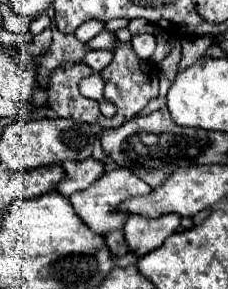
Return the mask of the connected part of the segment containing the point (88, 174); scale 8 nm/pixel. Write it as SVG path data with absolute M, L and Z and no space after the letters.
M89 157L85 161L65 161L65 171L67 171L67 177L65 177L65 181L61 181L57 191L69 197L71 193L85 189L95 179L99 179L105 173L105 163L97 161L93 157Z

